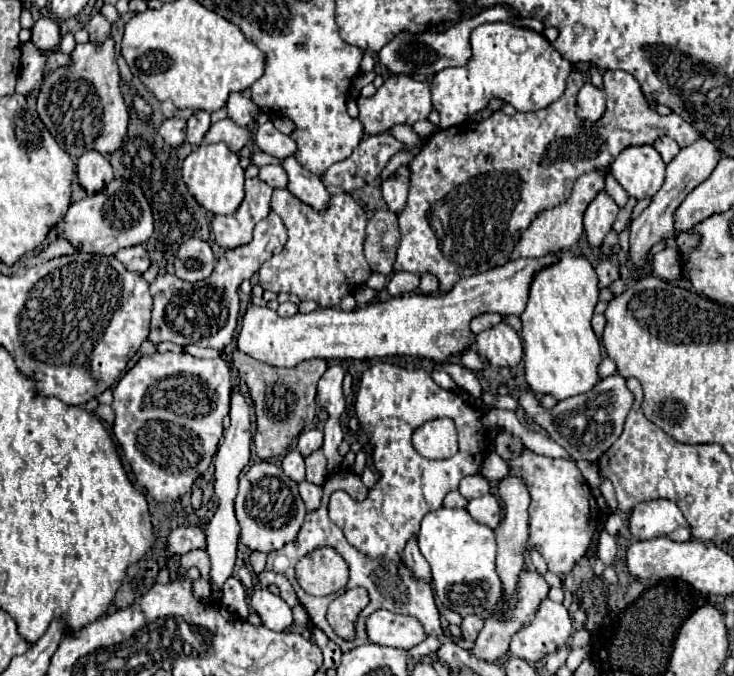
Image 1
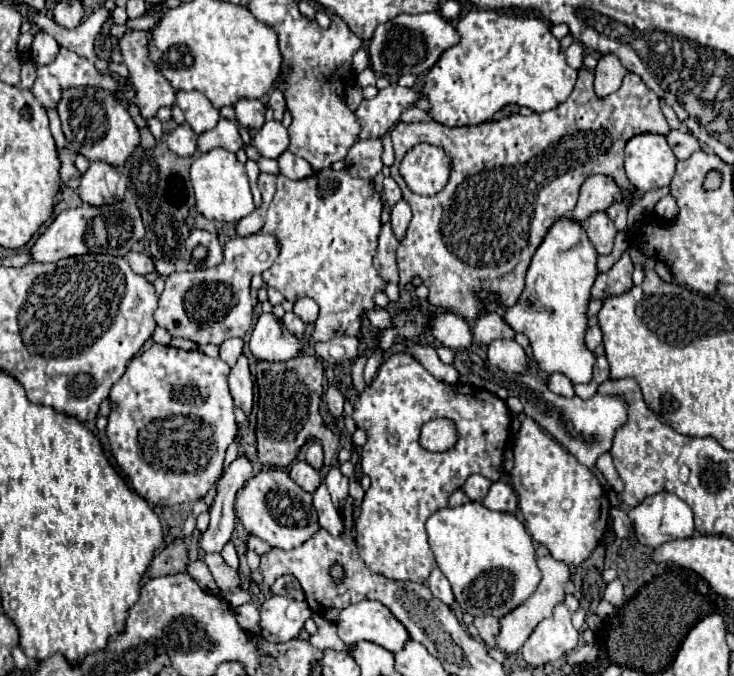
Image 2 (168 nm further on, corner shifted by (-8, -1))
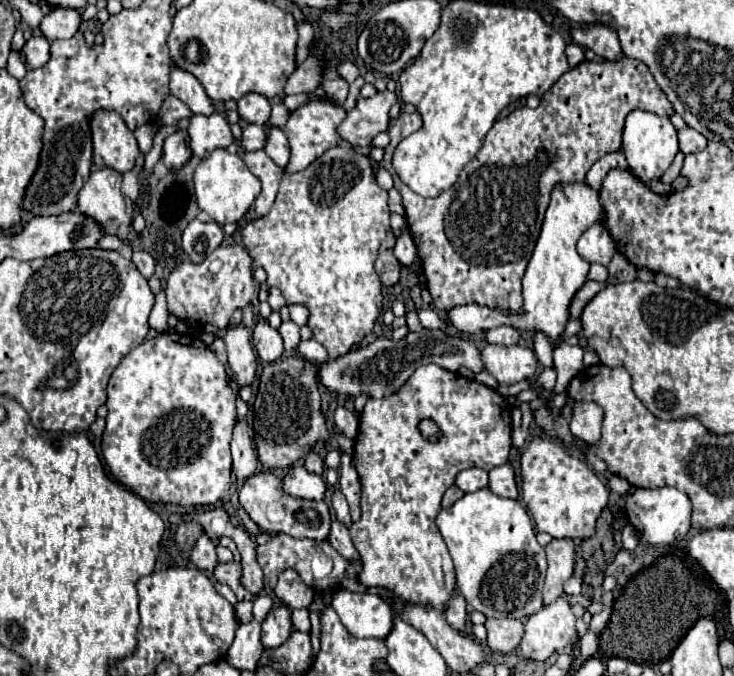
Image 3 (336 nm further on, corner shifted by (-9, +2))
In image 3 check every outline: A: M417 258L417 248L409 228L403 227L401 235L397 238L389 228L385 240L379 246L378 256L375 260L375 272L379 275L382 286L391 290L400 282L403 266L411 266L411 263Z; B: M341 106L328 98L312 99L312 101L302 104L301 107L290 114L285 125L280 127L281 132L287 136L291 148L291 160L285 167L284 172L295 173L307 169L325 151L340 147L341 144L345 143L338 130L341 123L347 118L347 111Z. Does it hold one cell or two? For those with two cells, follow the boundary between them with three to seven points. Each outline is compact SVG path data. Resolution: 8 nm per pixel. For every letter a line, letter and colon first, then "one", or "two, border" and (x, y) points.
A: two, border (396, 238), (393, 245), (393, 253), (404, 265)
B: one

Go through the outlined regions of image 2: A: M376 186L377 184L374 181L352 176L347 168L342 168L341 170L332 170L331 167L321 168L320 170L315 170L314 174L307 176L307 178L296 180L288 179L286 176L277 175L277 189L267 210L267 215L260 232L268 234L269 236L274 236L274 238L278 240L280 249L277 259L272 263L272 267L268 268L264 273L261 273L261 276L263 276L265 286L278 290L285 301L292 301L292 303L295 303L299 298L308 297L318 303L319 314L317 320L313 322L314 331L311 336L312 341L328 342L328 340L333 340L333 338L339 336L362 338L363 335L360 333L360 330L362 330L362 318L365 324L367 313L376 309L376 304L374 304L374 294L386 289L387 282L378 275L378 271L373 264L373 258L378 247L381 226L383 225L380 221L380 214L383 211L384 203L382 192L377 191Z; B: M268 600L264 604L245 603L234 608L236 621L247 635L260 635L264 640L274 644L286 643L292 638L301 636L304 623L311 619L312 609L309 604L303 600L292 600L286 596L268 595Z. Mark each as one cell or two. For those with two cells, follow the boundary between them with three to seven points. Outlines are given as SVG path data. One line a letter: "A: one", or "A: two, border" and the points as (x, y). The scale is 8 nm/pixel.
A: one
B: two, border (258, 604), (259, 619), (259, 634)

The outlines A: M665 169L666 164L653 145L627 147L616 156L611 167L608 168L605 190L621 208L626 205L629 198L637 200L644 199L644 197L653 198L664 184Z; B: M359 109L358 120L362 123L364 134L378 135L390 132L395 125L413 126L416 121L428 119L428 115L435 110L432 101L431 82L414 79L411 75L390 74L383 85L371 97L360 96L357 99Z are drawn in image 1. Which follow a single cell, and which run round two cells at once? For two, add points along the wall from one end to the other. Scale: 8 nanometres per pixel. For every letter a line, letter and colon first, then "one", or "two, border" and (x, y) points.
A: two, border (609, 172), (620, 185), (629, 197)
B: one

